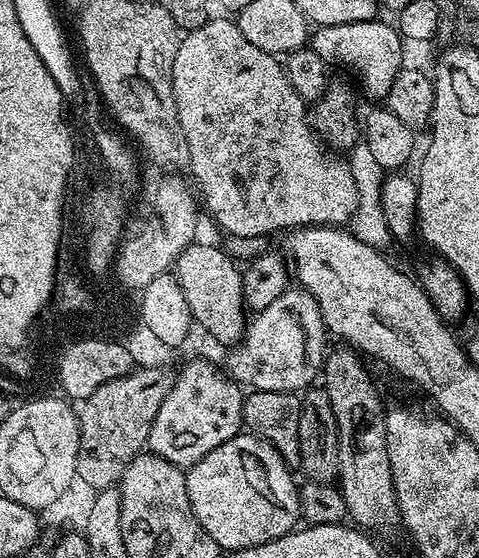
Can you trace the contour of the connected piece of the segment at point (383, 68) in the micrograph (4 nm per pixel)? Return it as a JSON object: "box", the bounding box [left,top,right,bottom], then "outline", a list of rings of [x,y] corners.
{"box":[309,21,405,100],"outline":[[[379,21],[315,26],[309,34],[309,49],[317,52],[317,56],[321,56],[321,60],[327,63],[328,67],[344,66],[363,85],[363,90],[369,97],[383,100],[404,65],[405,42],[392,23],[390,26],[387,22]]]}

